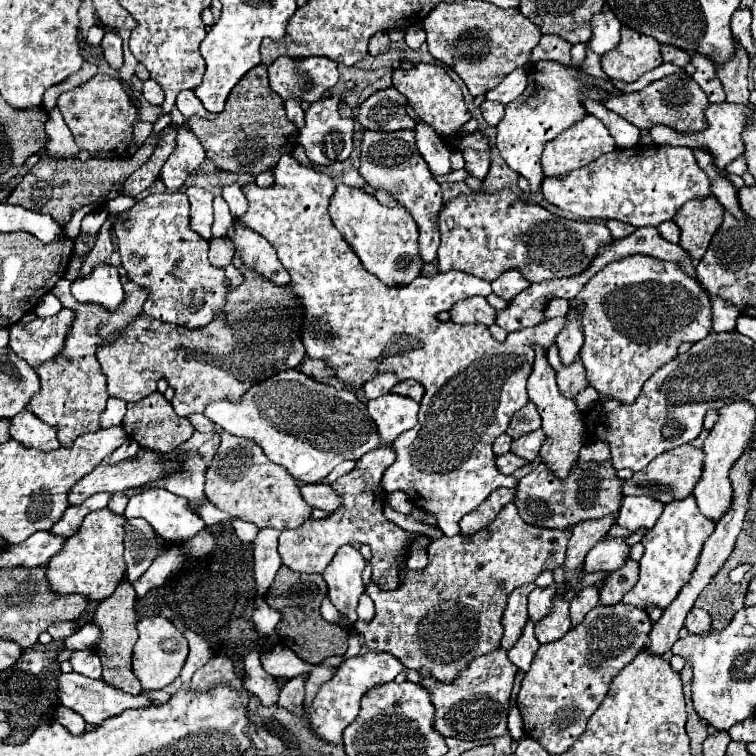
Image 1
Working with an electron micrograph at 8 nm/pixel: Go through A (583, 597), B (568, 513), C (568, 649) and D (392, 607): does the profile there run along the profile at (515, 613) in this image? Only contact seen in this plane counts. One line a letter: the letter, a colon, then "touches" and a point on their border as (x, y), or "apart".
A: apart
B: apart
C: apart
D: touches (506, 607)

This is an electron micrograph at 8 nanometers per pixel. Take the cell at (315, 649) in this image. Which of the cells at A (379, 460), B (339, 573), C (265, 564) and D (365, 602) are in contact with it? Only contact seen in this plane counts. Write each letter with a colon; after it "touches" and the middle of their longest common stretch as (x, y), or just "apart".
A: touches (300, 571)
B: touches (326, 584)
C: touches (272, 581)
D: apart

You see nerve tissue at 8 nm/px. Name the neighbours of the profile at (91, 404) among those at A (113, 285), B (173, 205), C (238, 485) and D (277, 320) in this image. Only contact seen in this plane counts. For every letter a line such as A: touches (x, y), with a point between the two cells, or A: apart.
A: touches (123, 300)
B: touches (146, 290)
C: apart
D: touches (110, 341)

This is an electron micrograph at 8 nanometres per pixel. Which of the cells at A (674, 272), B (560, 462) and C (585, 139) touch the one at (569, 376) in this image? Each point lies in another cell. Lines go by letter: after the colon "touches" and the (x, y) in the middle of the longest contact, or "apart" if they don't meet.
A: touches (584, 369)
B: touches (556, 377)
C: apart

